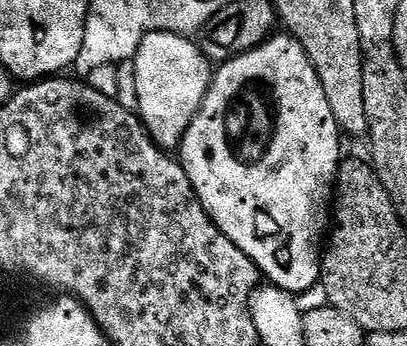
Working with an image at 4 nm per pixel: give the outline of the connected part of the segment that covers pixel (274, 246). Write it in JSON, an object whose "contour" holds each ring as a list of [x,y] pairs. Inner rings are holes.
{"contour":[[[288,33],[274,34],[265,42],[260,43],[254,51],[248,51],[220,64],[212,72],[209,88],[203,97],[201,108],[185,131],[185,136],[181,138],[179,162],[195,189],[197,200],[205,206],[205,212],[213,218],[218,229],[255,264],[258,272],[264,278],[265,275],[269,278],[266,280],[272,286],[278,287],[281,291],[287,291],[294,297],[300,297],[304,291],[309,291],[312,287],[316,288],[321,278],[323,240],[327,235],[327,220],[331,215],[331,200],[335,194],[333,186],[337,178],[337,169],[343,158],[341,139],[343,140],[343,132],[337,126],[335,113],[331,113],[331,105],[327,105],[327,93],[323,93],[323,85],[307,53],[301,48],[299,41]]]}

